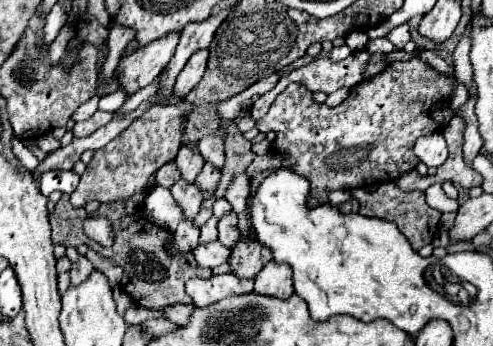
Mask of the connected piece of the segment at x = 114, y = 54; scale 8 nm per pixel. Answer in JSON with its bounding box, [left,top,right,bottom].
[100,24,134,94]

